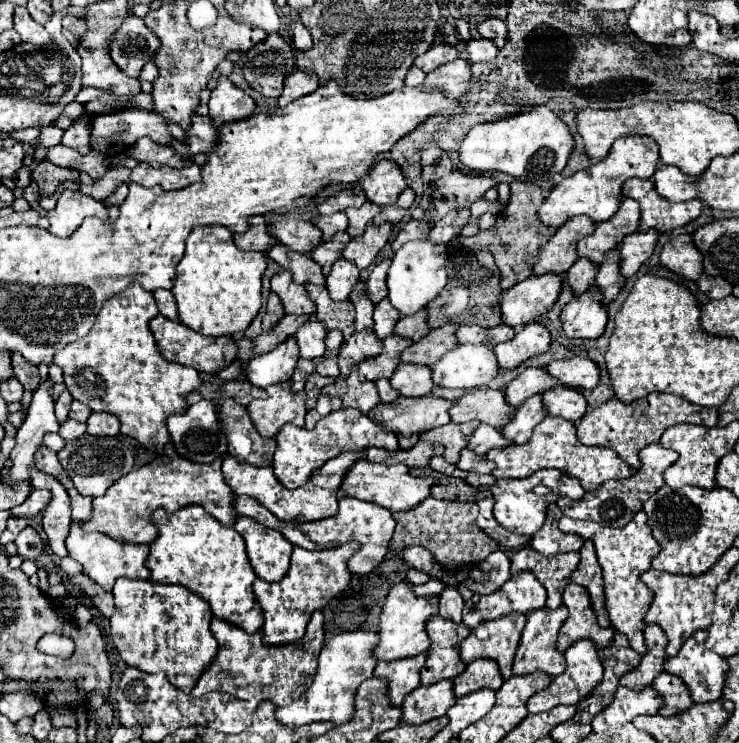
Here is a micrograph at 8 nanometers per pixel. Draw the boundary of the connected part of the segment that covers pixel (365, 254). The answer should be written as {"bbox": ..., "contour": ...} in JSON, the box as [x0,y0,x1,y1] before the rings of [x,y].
{"bbox":[344,223,392,269],"contour":[[[392,223],[382,225],[368,225],[362,237],[352,239],[344,249],[344,259],[358,265],[358,269],[366,269],[374,263],[376,255],[382,251],[382,247],[390,241],[392,235]]]}

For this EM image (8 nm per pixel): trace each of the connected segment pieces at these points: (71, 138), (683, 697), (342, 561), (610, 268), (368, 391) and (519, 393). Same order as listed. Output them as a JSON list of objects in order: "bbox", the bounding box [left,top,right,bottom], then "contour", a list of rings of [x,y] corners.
[{"bbox":[62,115,90,153],"contour":[[[86,115],[84,121],[74,123],[70,129],[66,129],[62,143],[72,147],[72,149],[78,149],[78,153],[88,153],[88,149],[90,149],[90,145],[88,145],[88,121],[90,121],[90,117]]]},{"bbox":[654,675,694,717],"contour":[[[658,675],[658,679],[654,681],[654,689],[666,701],[666,705],[660,711],[660,715],[664,717],[672,717],[672,713],[684,713],[684,709],[690,709],[694,705],[692,697],[688,697],[686,685],[676,675]]]},{"bbox":[254,543,358,645],"contour":[[[346,543],[334,549],[320,549],[320,551],[306,551],[302,547],[294,547],[290,571],[284,575],[282,581],[268,583],[256,579],[254,595],[264,611],[264,643],[266,645],[286,645],[296,643],[304,637],[306,625],[314,611],[324,609],[330,599],[340,595],[350,583],[348,559],[358,551],[356,543]]]},{"bbox":[596,249,626,305],"contour":[[[612,249],[606,253],[604,263],[600,265],[600,271],[596,275],[596,285],[604,293],[604,305],[608,305],[616,299],[616,295],[620,293],[624,283],[626,283],[626,277],[622,277],[622,273],[620,273],[620,251]]]},{"bbox":[336,367,380,415],"contour":[[[352,367],[350,369],[350,375],[348,379],[342,379],[338,377],[336,379],[336,389],[338,389],[338,397],[342,399],[342,407],[354,407],[358,411],[362,411],[364,415],[380,403],[380,397],[378,397],[378,391],[376,391],[376,385],[374,383],[362,383],[358,379],[358,367]]]},{"bbox":[506,367,560,407],"contour":[[[526,367],[516,379],[512,379],[506,387],[506,401],[514,407],[522,405],[528,397],[536,393],[546,393],[548,389],[554,389],[560,385],[556,377],[552,377],[544,367]]]}]

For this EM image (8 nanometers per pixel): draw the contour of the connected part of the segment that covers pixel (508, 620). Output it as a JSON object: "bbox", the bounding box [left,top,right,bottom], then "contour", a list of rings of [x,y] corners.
{"bbox":[460,613,526,679],"contour":[[[510,613],[474,627],[468,639],[464,639],[460,645],[462,661],[472,663],[476,659],[494,659],[500,665],[502,677],[508,679],[512,675],[512,661],[524,625],[526,615]]]}

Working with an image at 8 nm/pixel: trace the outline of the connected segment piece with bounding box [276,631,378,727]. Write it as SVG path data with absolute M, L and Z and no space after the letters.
M346 631L346 633L334 635L322 647L314 683L292 705L278 707L276 719L286 727L300 727L316 721L332 721L334 725L348 723L354 717L356 689L360 687L362 681L372 677L372 671L378 663L372 653L372 649L376 649L376 641L378 641L378 633L374 631Z

